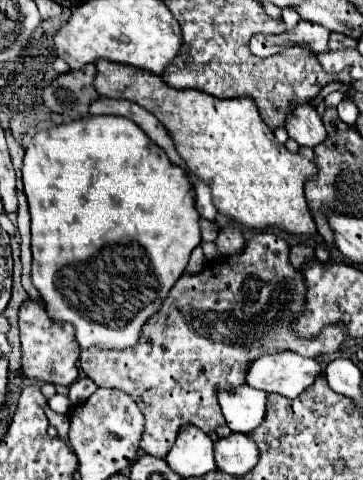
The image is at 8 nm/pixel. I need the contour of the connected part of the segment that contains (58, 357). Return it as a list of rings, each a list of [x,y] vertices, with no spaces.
[[[27,298],[19,308],[19,332],[21,332],[21,374],[31,380],[51,382],[69,386],[77,380],[77,358],[79,344],[75,340],[75,330],[67,322],[51,320],[45,302],[35,302]]]

